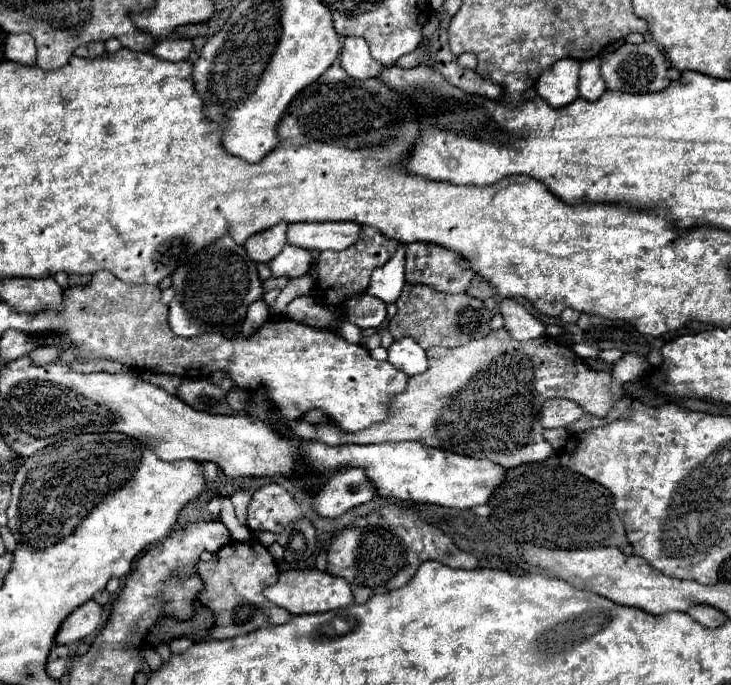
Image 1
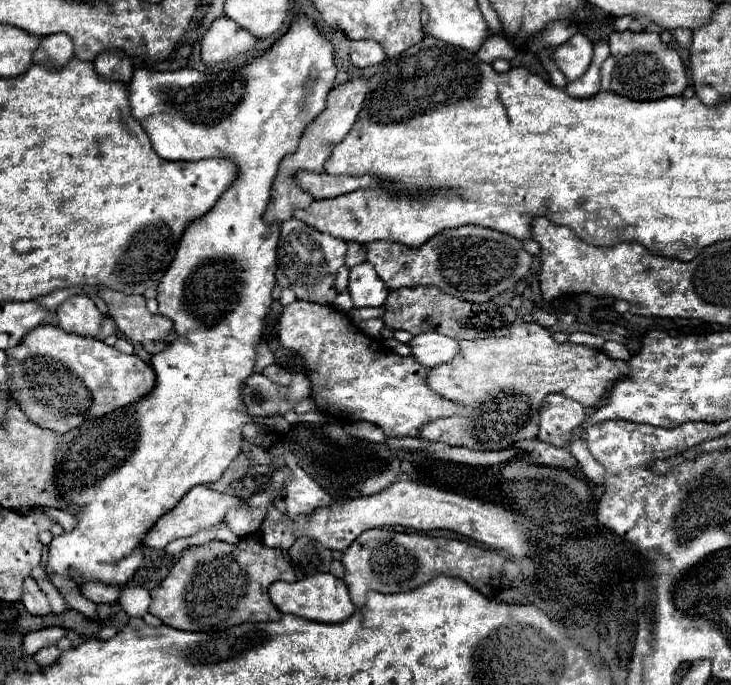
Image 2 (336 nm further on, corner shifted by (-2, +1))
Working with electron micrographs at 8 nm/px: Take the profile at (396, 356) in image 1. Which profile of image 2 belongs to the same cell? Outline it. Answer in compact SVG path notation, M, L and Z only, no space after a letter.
M421 333L409 341L409 347L411 357L427 367L437 367L445 361L451 361L459 351L459 343L455 339L439 333Z

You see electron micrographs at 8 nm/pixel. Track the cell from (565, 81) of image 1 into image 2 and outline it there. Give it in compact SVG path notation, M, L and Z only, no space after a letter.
M571 37L567 43L553 49L557 67L567 81L579 79L591 65L593 45L587 37Z

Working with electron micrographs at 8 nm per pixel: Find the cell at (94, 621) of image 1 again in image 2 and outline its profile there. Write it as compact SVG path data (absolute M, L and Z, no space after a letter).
M47 627L47 629L39 629L33 633L27 633L23 637L23 647L27 655L35 655L39 649L55 645L61 637L65 637L65 629L63 627Z

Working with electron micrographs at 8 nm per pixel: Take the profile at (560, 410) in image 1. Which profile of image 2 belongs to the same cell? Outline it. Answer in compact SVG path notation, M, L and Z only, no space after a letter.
M559 393L547 395L541 407L539 439L555 447L565 447L569 443L571 431L581 425L585 417L585 407L581 403Z

